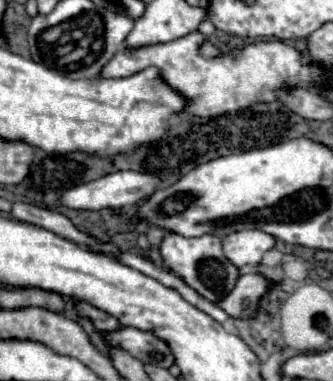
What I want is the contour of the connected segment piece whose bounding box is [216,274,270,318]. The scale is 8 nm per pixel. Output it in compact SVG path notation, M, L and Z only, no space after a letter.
M246 274L236 280L236 286L216 304L232 318L248 318L254 316L258 308L258 300L268 290L270 282L260 274Z

